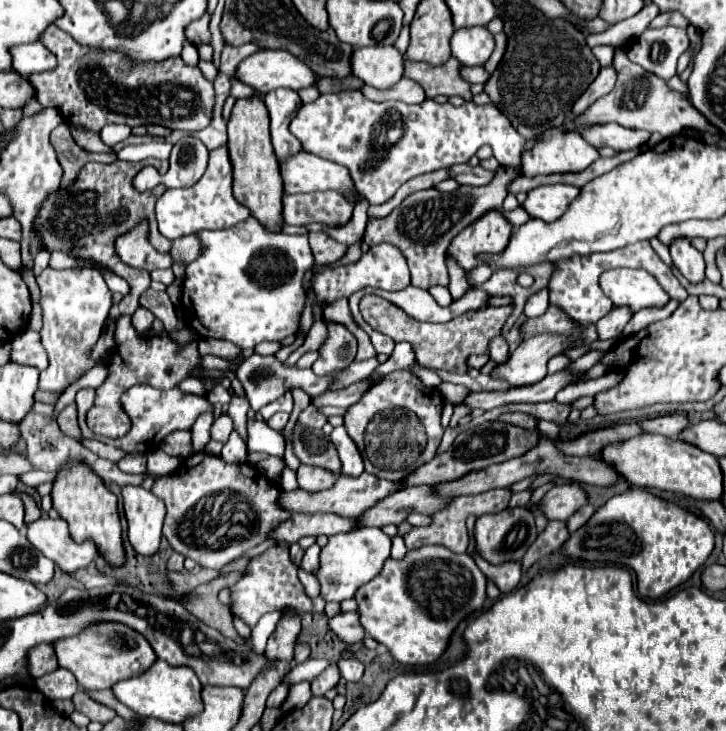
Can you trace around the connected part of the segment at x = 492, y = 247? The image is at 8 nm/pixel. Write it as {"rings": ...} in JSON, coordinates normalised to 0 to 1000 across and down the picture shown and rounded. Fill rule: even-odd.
{"rings":[[[678,287],[669,290],[669,295],[661,295],[661,301],[650,304],[645,312],[639,312],[623,328],[617,345],[645,372],[658,361],[653,353],[658,345],[691,345],[702,328],[702,320],[705,306],[689,287]]]}

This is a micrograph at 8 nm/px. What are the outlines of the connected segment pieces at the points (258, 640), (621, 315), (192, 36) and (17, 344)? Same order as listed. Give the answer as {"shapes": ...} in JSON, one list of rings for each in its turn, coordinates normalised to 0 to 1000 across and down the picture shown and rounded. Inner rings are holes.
{"shapes":[[[[372,837],[372,840],[364,840],[358,845],[358,851],[347,859],[347,889],[350,892],[355,892],[355,895],[364,892],[366,876],[377,865],[383,848],[386,848],[386,837]]],[[[843,421],[843,427],[837,427],[835,432],[829,432],[829,435],[821,440],[824,462],[826,462],[826,465],[851,462],[868,435],[871,435],[871,427],[865,427],[865,421]]],[[[284,19],[284,25],[278,25],[275,30],[270,27],[267,33],[259,33],[256,38],[256,52],[275,63],[275,60],[289,60],[289,41],[287,41],[287,30],[289,30],[289,22]]],[[[33,449],[33,454],[19,460],[17,492],[25,498],[41,498],[41,501],[50,501],[52,506],[61,506],[66,501],[66,490],[55,468],[55,457],[41,449]]]]}

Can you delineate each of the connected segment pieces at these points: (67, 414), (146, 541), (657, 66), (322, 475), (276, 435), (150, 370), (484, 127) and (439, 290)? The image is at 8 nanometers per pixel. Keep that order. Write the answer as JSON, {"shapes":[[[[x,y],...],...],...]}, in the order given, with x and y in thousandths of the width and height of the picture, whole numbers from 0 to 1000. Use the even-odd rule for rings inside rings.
{"shapes":[[[[102,553],[91,555],[91,558],[80,566],[77,575],[80,575],[80,580],[83,580],[83,588],[85,588],[91,596],[102,599],[105,605],[113,602],[113,594],[110,594],[107,577],[105,577],[105,555],[102,555]]],[[[168,665],[171,703],[176,711],[176,736],[187,755],[207,761],[220,747],[223,714],[226,714],[226,687],[209,679],[207,670],[196,665]]],[[[915,36],[906,41],[887,41],[862,68],[865,79],[887,96],[920,109],[931,101],[937,74],[948,68],[948,49],[942,38]]],[[[413,635],[410,640],[410,665],[424,673],[441,673],[441,670],[457,668],[460,659],[463,659],[463,651],[446,640],[421,637],[421,635]]],[[[342,575],[342,618],[366,618],[372,624],[380,624],[386,629],[391,629],[391,596],[388,591],[375,588],[366,577],[358,575]]],[[[165,432],[160,438],[160,465],[168,465],[163,473],[163,482],[152,490],[149,517],[140,523],[140,528],[132,534],[129,555],[121,561],[118,577],[124,588],[131,594],[149,596],[149,599],[165,599],[180,584],[180,576],[169,561],[165,550],[168,536],[187,525],[204,525],[209,531],[234,534],[242,531],[251,520],[262,517],[267,506],[278,509],[275,498],[275,482],[273,482],[273,462],[248,473],[242,465],[234,462],[234,457],[226,454],[190,454],[182,443],[182,432]]],[[[496,123],[444,129],[435,140],[419,142],[402,161],[399,181],[416,194],[419,208],[477,227],[490,260],[504,268],[510,279],[537,274],[559,246],[576,238],[645,222],[664,197],[678,200],[689,227],[716,230],[716,211],[725,197],[705,170],[700,170],[700,159],[678,140],[669,145],[639,140],[631,148],[617,140],[601,142],[598,137],[584,137],[570,145],[540,137],[521,142],[504,137]],[[523,186],[545,189],[532,189],[532,194],[523,197]]],[[[595,391],[590,399],[592,399],[592,402],[601,408],[601,413],[609,416],[609,419],[617,419],[617,416],[623,413],[623,405],[620,405],[617,394],[612,394],[612,391]]]]}

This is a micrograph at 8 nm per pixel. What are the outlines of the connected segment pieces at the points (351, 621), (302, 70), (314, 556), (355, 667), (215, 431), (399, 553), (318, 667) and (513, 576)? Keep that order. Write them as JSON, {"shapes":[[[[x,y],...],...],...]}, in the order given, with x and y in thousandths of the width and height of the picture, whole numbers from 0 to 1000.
{"shapes":[[[[477,837],[477,840],[466,840],[460,845],[452,848],[452,856],[455,862],[466,870],[468,878],[474,878],[477,884],[482,881],[490,881],[501,873],[501,859],[493,848],[493,840],[490,837]]],[[[358,68],[342,77],[328,90],[325,104],[358,129],[366,129],[380,120],[413,123],[435,118],[438,112],[438,104],[435,98],[430,98],[430,93],[413,88],[413,82],[402,77],[402,71],[386,68]]],[[[430,744],[430,747],[421,752],[421,758],[419,758],[419,763],[416,763],[416,777],[419,777],[419,780],[427,782],[427,777],[433,777],[433,774],[438,772],[438,755],[441,755],[441,747],[438,747],[438,744]]],[[[488,900],[468,903],[466,914],[468,914],[471,927],[477,927],[479,933],[493,933],[499,927],[499,922],[501,922],[501,908],[496,903],[488,903]]],[[[300,569],[292,580],[292,602],[311,605],[317,596],[317,569]]],[[[551,732],[541,733],[540,736],[540,748],[539,748],[539,761],[547,766],[554,765],[562,751],[556,744],[556,739]]],[[[424,900],[421,906],[408,908],[408,911],[399,917],[388,936],[402,938],[402,936],[410,936],[413,930],[427,933],[427,930],[433,930],[433,927],[435,927],[435,925],[438,925],[438,922],[441,922],[449,911],[455,911],[455,906],[449,906],[449,903],[430,903],[430,900]]],[[[661,758],[656,761],[658,777],[667,782],[672,793],[678,793],[691,813],[705,810],[719,788],[719,772],[716,769],[700,769],[700,772],[672,772]]]]}

